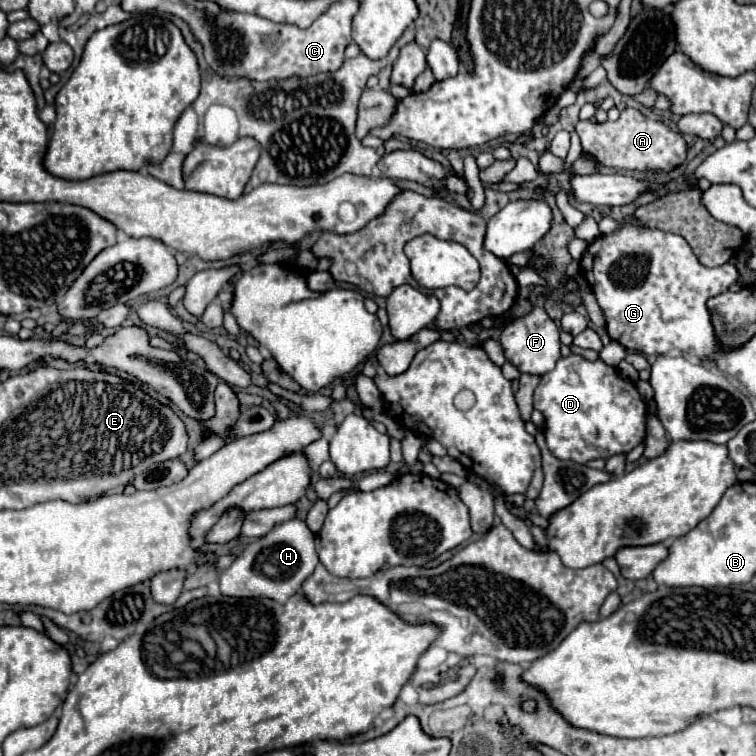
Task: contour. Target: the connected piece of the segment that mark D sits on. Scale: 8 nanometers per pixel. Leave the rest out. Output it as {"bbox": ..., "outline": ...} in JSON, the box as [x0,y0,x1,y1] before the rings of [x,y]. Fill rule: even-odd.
{"bbox":[533,355,647,463],"outline":[[[567,355],[557,361],[557,367],[543,375],[533,405],[543,413],[543,433],[549,451],[557,459],[569,459],[575,463],[587,463],[595,457],[611,457],[617,453],[629,453],[645,441],[647,435],[647,407],[633,381],[619,375],[617,367],[605,365],[601,359],[589,361],[581,355]],[[587,449],[595,451],[595,457],[587,455]]]}

